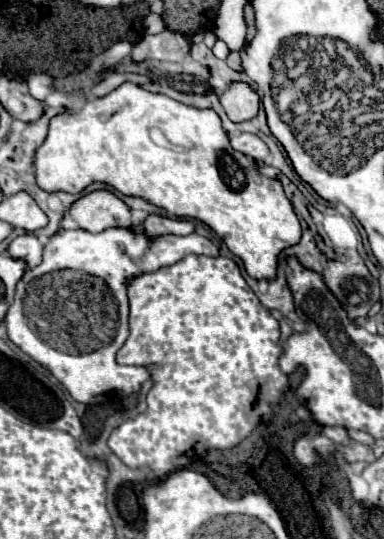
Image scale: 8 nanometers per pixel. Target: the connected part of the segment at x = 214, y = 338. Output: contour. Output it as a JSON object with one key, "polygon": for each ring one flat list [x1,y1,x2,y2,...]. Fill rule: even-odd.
{"polygon":[[191,254,191,256,183,258,181,262,177,262,173,266,159,268,155,272,145,272,141,276,133,276,133,278,127,280,127,296,129,296,129,338,123,344,123,348,117,352,117,364,131,364,131,366,149,368,153,386,147,392,147,412,135,416,135,418,129,418,121,426,117,426,109,436,109,448,125,466,129,466,129,468,149,468,151,476,155,480,163,480,171,472,191,464,191,458,187,458,187,456,195,450,197,442,201,442,201,440,211,438,211,448,215,448,215,450,229,450,233,446,237,446,241,440,245,440,251,434,251,430,261,422,261,414,257,414,257,400,259,400,259,392,263,388,267,388,269,394,273,394,271,406,279,404,283,400,283,392,285,392,285,386,287,386,287,376,279,368,279,358,283,354,283,348,279,344,281,330,279,330,279,322,273,318,273,314,259,302,255,292,243,280,243,276,239,272,239,266,231,258,225,258,225,256,211,258,211,256]]}

